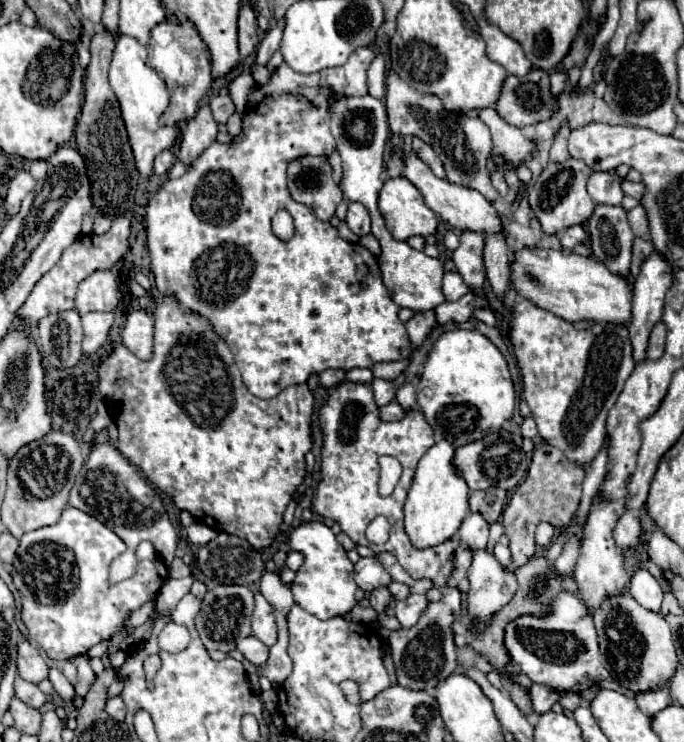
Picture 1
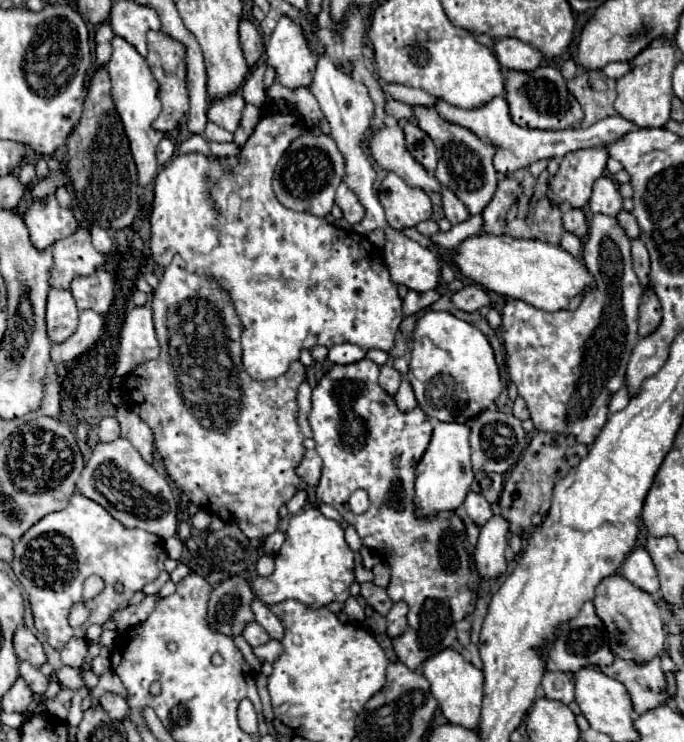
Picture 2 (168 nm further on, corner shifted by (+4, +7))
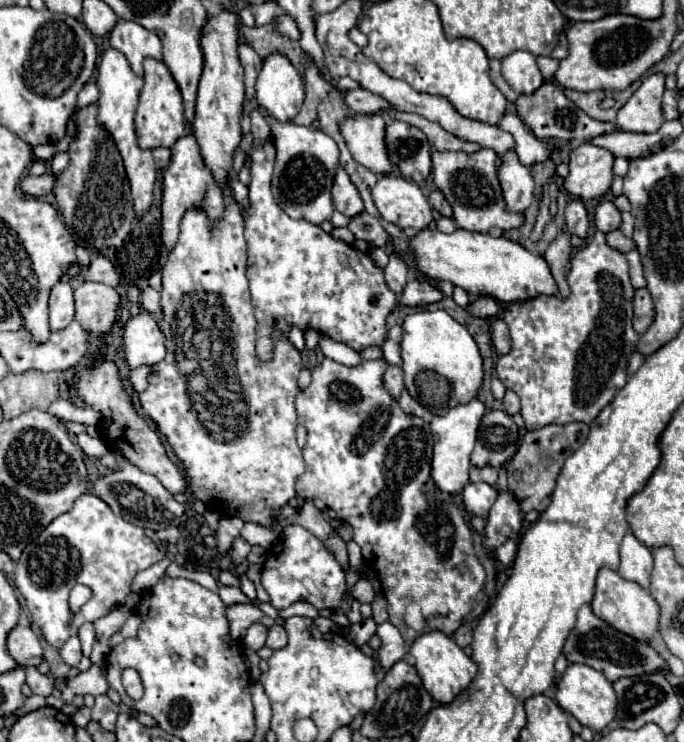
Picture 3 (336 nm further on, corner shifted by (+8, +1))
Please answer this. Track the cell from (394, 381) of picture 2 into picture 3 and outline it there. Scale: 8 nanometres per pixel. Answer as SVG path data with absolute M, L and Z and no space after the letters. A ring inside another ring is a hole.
M388 366L388 370L382 376L384 388L392 394L392 398L400 398L400 392L404 390L404 380L402 380L402 368L400 366Z

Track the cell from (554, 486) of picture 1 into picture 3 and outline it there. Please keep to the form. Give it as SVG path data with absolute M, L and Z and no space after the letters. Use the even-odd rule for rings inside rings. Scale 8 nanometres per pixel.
M574 422L574 424L566 424L566 426L550 424L550 426L544 426L542 430L528 432L522 438L522 444L520 444L518 452L514 454L514 458L510 462L506 462L508 492L520 504L522 514L526 514L530 510L536 510L542 514L548 508L548 502L550 502L550 496L556 486L556 478L560 474L564 460L568 456L572 456L584 444L586 436L588 436L588 424Z

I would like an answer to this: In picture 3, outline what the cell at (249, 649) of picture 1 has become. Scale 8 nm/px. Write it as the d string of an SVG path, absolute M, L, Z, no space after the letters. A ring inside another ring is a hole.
M252 624L252 626L248 628L246 638L244 638L246 648L250 648L250 650L262 648L262 646L266 644L266 634L268 634L268 628L266 628L266 626L262 626L262 624Z

